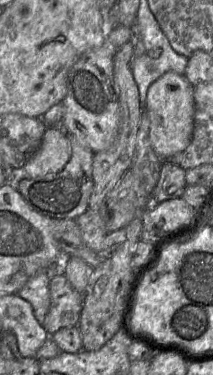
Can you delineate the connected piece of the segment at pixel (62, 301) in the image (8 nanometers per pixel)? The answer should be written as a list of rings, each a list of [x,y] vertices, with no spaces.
[[[65,274],[50,279],[50,308],[42,324],[51,336],[62,328],[78,327],[83,307],[83,294],[76,291]]]

